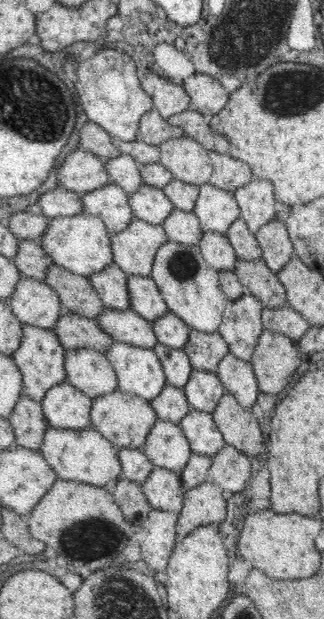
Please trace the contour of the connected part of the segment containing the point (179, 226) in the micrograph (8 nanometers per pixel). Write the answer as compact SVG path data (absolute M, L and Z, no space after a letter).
M172 208L162 226L169 241L182 245L199 246L204 232L196 213L178 208Z

